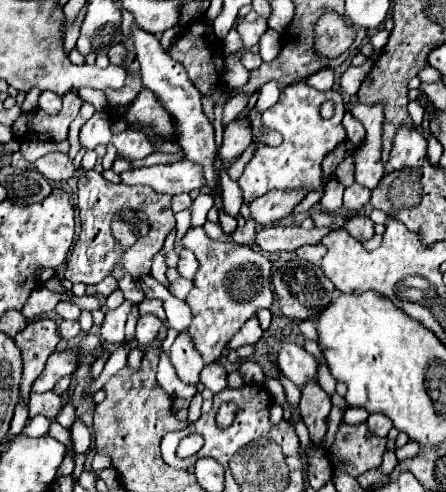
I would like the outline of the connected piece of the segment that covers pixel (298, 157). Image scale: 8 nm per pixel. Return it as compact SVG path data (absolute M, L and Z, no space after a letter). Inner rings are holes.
M294 83L282 89L280 99L262 115L262 125L266 129L280 131L284 143L280 147L268 147L260 141L254 141L256 153L246 165L244 175L240 177L240 187L244 191L244 201L252 201L272 189L310 189L316 191L322 183L322 159L336 145L346 141L346 129L342 127L344 103L338 91L316 91L306 83ZM324 101L334 101L334 115L330 119L320 117L320 105Z

